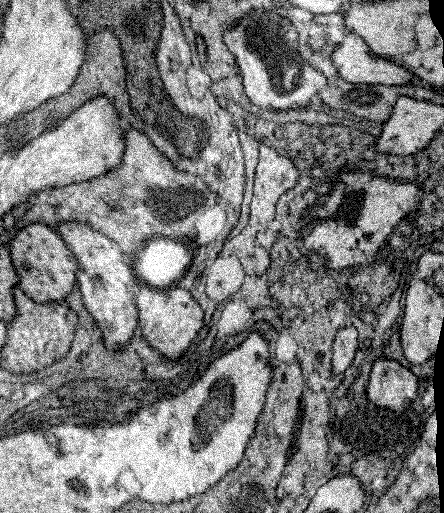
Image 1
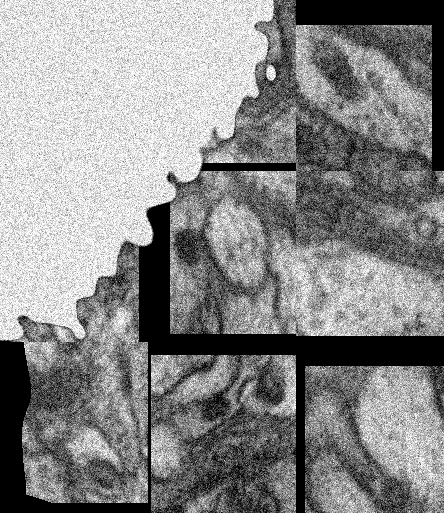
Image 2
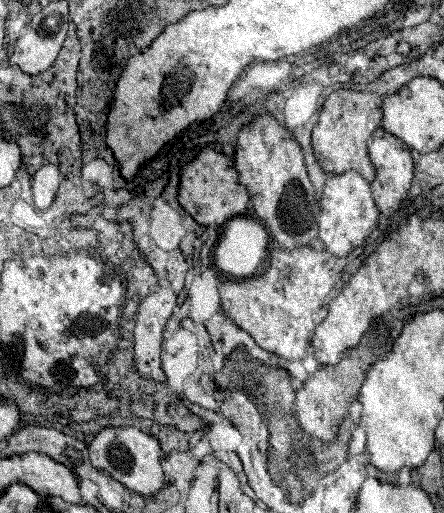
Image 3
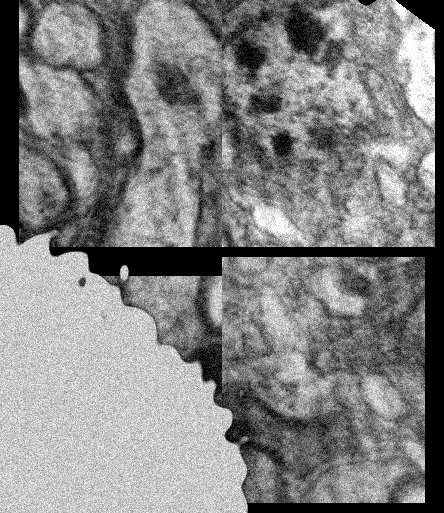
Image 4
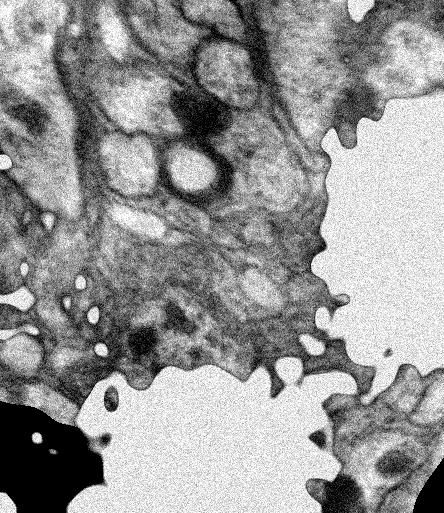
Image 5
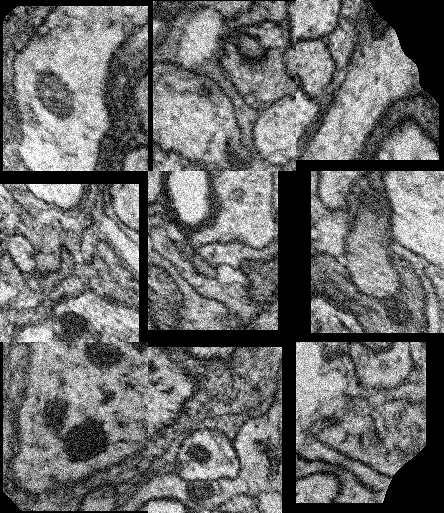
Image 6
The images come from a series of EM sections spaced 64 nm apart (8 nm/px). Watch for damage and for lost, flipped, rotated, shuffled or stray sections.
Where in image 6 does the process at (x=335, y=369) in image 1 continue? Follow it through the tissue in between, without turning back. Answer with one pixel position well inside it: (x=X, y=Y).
(x=19, y=250)

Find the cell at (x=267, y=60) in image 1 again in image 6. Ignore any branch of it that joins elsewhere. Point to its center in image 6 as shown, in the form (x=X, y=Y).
(x=205, y=453)

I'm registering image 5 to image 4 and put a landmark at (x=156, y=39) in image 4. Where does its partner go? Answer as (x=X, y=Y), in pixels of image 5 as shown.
(x=63, y=171)

